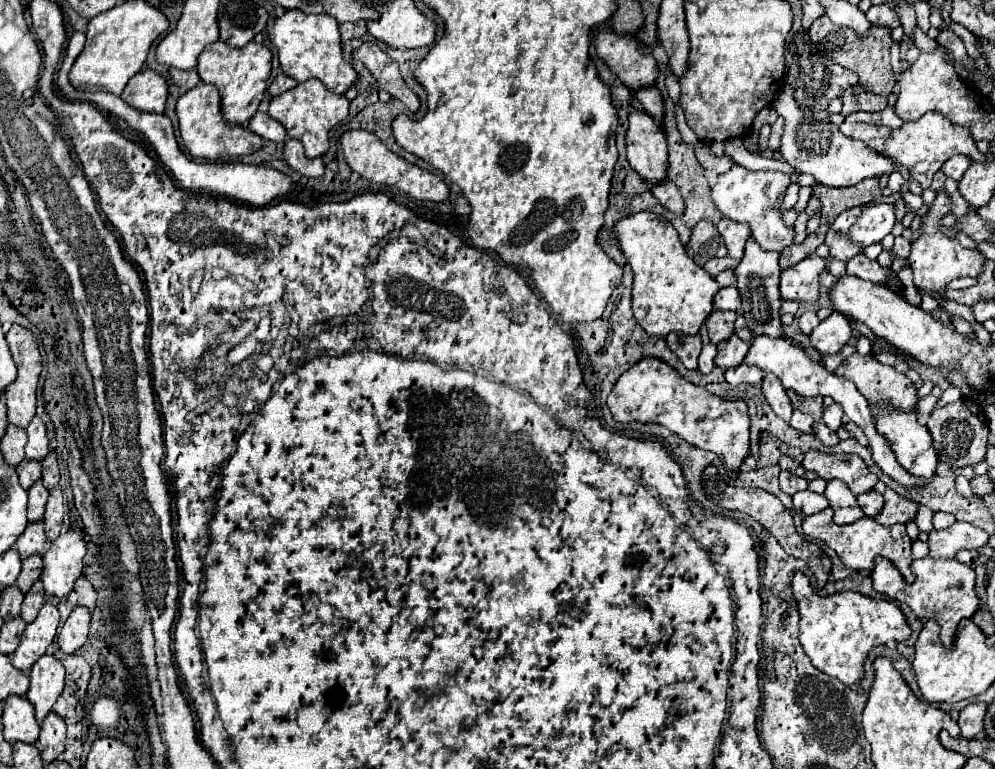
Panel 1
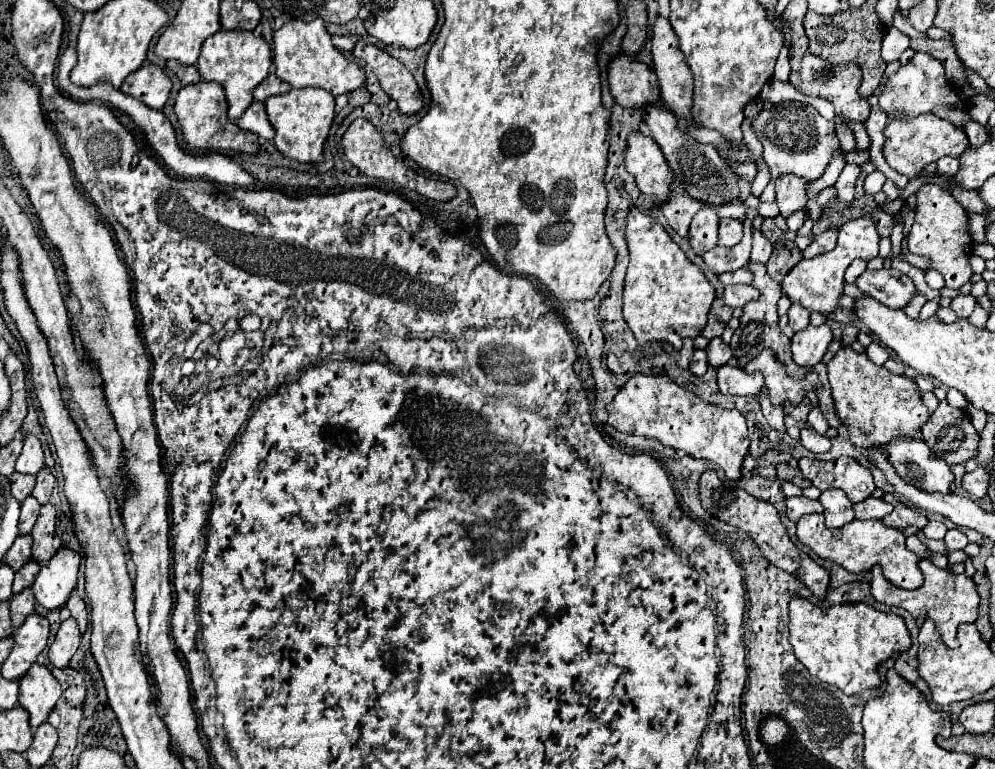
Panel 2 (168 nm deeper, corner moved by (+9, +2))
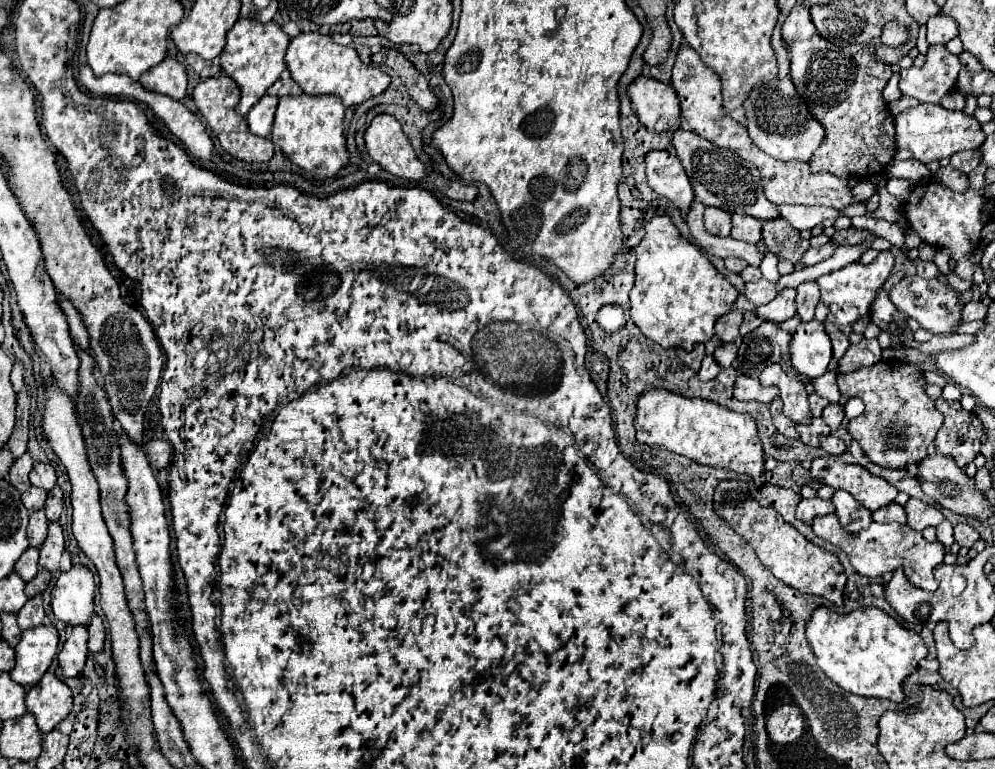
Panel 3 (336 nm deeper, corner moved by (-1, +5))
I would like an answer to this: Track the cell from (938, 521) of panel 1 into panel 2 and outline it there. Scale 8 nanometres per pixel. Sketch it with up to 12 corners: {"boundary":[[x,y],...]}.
{"boundary":[[928,522],[922,532],[926,538],[942,540],[946,526],[942,522]]}

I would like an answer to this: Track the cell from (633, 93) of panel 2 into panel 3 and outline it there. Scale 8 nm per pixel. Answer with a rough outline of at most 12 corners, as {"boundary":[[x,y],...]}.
{"boundary":[[638,77],[628,89],[648,131],[680,129],[672,85]]}

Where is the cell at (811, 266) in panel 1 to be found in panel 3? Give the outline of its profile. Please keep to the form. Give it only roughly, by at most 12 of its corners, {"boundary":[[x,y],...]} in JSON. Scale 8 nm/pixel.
{"boundary":[[894,255],[822,275],[822,301],[836,323],[870,315]]}

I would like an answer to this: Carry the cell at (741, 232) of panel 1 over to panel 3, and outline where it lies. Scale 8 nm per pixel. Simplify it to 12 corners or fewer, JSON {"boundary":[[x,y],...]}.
{"boundary":[[732,215],[730,237],[748,243],[762,239],[762,223]]}

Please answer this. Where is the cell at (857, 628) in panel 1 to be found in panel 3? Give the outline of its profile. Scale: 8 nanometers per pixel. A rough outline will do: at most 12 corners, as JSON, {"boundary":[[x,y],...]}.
{"boundary":[[818,607],[806,637],[854,695],[904,699],[928,653],[876,607]]}

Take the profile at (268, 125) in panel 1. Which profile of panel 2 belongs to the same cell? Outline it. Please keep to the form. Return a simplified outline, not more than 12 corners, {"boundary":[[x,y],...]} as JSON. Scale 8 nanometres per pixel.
{"boundary":[[252,102],[238,120],[264,140],[274,138],[274,128],[262,102]]}

